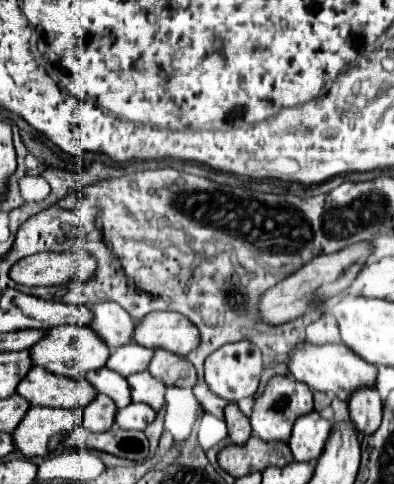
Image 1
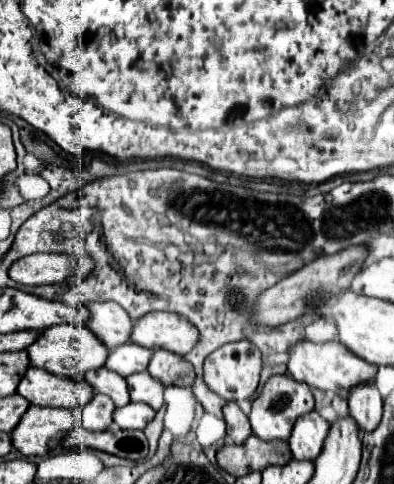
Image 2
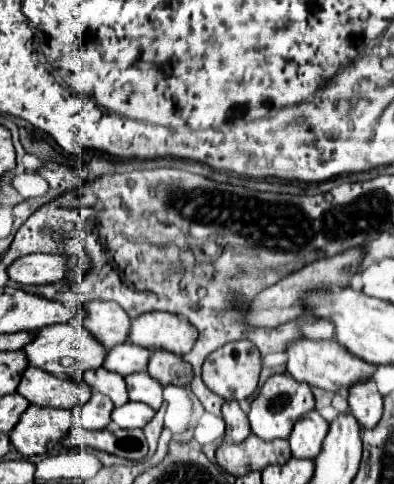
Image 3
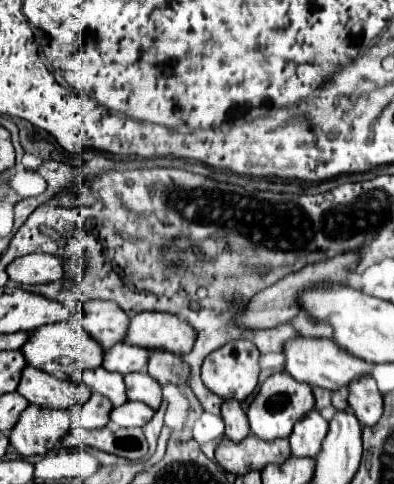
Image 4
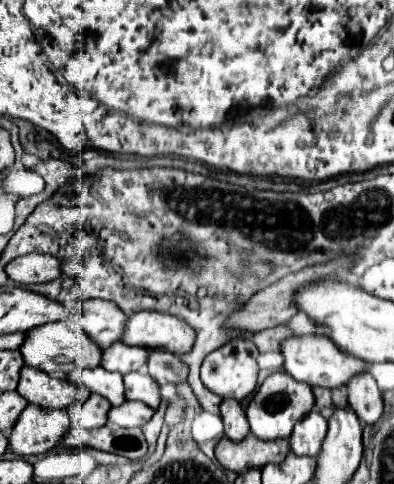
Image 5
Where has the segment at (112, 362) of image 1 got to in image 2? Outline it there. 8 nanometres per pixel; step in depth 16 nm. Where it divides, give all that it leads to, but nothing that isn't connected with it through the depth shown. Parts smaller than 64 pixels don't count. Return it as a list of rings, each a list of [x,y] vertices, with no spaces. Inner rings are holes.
[[[124,344],[110,352],[106,360],[106,368],[118,372],[120,376],[130,376],[148,368],[148,360],[152,358],[152,350],[138,344]]]

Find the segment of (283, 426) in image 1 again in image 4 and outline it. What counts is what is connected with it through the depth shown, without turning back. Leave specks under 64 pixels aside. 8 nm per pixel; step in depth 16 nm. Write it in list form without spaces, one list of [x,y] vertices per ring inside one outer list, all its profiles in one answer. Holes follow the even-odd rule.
[[[288,372],[272,374],[260,388],[258,396],[252,400],[248,410],[248,420],[252,432],[262,440],[276,440],[276,438],[288,438],[294,424],[308,414],[314,408],[314,396],[312,388],[304,382],[296,382]]]

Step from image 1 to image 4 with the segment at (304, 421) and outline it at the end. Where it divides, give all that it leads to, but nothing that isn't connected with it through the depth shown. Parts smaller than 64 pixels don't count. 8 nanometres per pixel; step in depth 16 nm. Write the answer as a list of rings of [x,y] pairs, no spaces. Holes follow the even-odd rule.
[[[312,410],[308,416],[304,416],[304,420],[298,420],[296,428],[292,430],[292,454],[300,458],[316,458],[322,448],[322,440],[326,438],[326,432],[328,422],[316,410]]]

